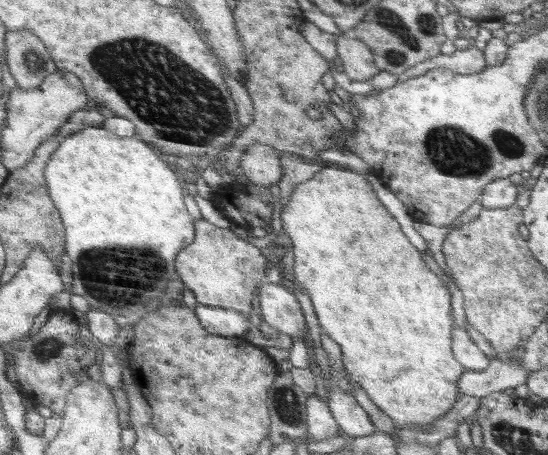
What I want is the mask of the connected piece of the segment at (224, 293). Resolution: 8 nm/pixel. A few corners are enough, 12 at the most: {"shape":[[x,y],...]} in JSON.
{"shape":[[197,219],[176,273],[198,304],[250,318],[266,257]]}

